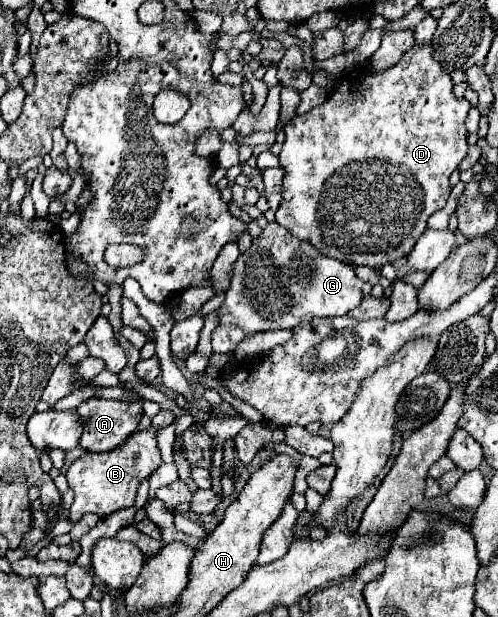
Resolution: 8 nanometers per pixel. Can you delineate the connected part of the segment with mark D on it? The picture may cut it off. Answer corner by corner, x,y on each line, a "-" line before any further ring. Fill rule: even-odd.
416,44
414,48
410,48
394,66
380,70
378,74
370,74
370,70
360,68
358,72
354,72
352,76
344,78
338,86
338,90
320,106
312,108
306,114
296,114
292,120
288,120
284,124
284,132
286,132
286,142
282,146
280,152
280,164
286,172
284,176
284,192
282,192
282,204
276,212
276,222
280,226
284,226
290,234
294,234
300,240
308,240
314,248
318,248
322,254
336,258
340,262
352,264
352,266
372,266
372,268
382,268
384,264
392,264
400,258
406,258
410,254
410,250
414,250
414,244
418,242
418,238
422,236
422,232
426,230
426,220
432,212
444,208
446,200
450,198
450,186
448,186
448,178
450,174
458,168
458,164
464,160
464,156
468,154
468,132
464,128
464,120
468,110
472,108
470,102
466,98
456,98
452,94
454,82
450,78
450,74
446,70
442,70
440,62
434,60
432,56
432,44

